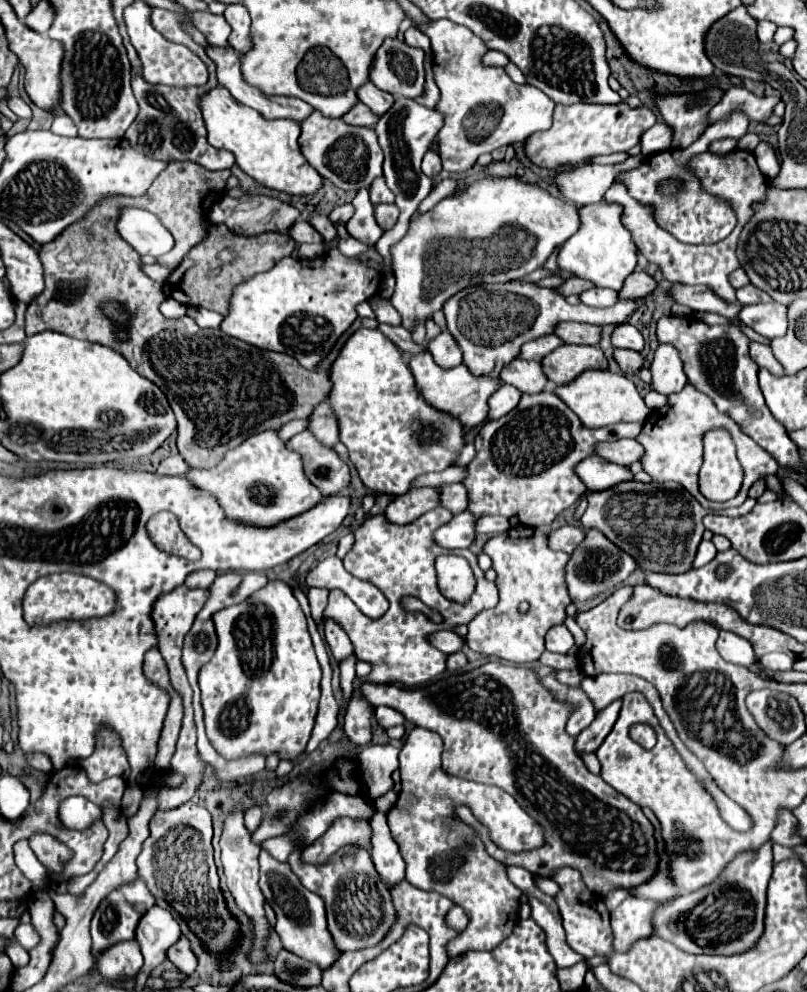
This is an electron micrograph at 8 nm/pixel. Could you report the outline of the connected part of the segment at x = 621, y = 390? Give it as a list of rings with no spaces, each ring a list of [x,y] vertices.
[[[585,370],[575,380],[565,386],[555,386],[553,390],[589,428],[601,428],[615,422],[645,422],[649,408],[639,396],[633,380],[615,374],[611,370]]]

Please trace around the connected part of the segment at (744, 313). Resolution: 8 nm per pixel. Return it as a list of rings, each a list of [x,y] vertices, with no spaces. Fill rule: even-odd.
[[[779,302],[741,306],[737,318],[769,340],[773,340],[775,336],[783,336],[787,330],[787,306]]]

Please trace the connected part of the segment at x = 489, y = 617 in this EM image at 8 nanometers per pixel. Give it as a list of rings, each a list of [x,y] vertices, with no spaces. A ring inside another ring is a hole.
[[[515,526],[503,534],[489,538],[483,552],[493,560],[493,570],[497,572],[499,604],[479,612],[467,626],[467,646],[485,656],[497,656],[513,664],[529,664],[539,660],[543,654],[543,638],[547,630],[555,624],[563,624],[565,608],[571,604],[567,594],[563,566],[569,554],[553,552],[547,548],[547,536],[539,528]],[[529,602],[529,610],[519,614],[519,604]]]

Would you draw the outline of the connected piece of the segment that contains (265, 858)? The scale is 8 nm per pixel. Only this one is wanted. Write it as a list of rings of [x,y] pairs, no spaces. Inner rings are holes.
[[[261,852],[259,856],[259,864],[261,864],[261,892],[267,900],[267,904],[271,904],[271,908],[277,914],[277,924],[275,924],[275,932],[279,934],[283,948],[291,950],[293,954],[307,958],[309,962],[319,964],[323,970],[327,966],[331,966],[331,962],[335,962],[335,958],[339,958],[339,950],[335,950],[335,944],[331,942],[331,934],[327,930],[327,922],[325,922],[325,906],[323,900],[309,892],[299,878],[293,874],[293,870],[289,868],[287,862],[277,862],[275,858],[271,858],[267,852]]]

